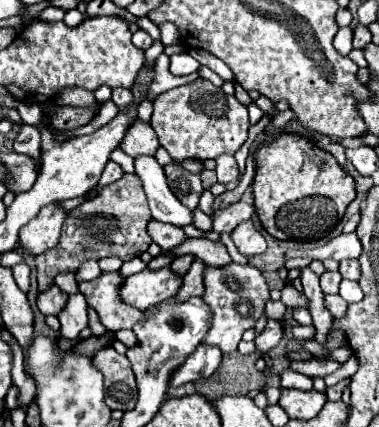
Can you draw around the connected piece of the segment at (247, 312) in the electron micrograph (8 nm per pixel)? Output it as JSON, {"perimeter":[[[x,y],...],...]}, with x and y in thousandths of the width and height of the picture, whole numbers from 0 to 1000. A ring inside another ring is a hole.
{"perimeter":[[[607,616],[591,625],[538,621],[533,700],[559,724],[559,766],[549,770],[538,803],[580,813],[586,827],[612,827],[623,822],[639,780],[670,766],[675,747],[697,733],[697,714],[712,700],[712,681],[697,658],[697,644],[665,621],[628,621],[628,616]]]}

